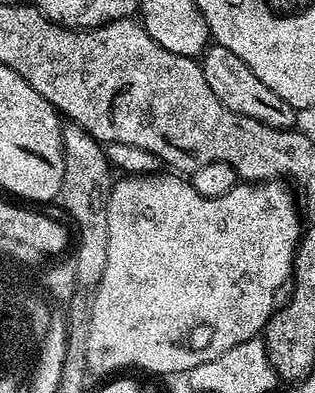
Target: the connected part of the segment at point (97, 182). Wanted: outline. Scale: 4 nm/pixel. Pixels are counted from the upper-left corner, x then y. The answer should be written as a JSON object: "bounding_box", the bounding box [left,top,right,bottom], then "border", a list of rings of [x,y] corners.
{"bounding_box":[59,122,115,289],"border":[[[66,122],[62,126],[61,136],[63,137],[65,164],[59,203],[65,206],[70,219],[68,222],[75,228],[77,249],[72,252],[71,257],[77,260],[77,271],[81,271],[79,288],[93,289],[103,277],[103,269],[107,269],[107,201],[109,188],[113,186],[115,179],[114,176],[109,176],[109,159],[105,156],[106,148],[95,136],[87,133],[85,127]]]}

